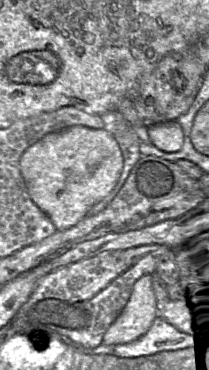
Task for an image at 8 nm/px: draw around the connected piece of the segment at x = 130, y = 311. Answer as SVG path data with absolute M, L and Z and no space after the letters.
M142 276L134 284L125 307L105 332L102 344L125 344L143 336L158 317L158 305L152 276Z

